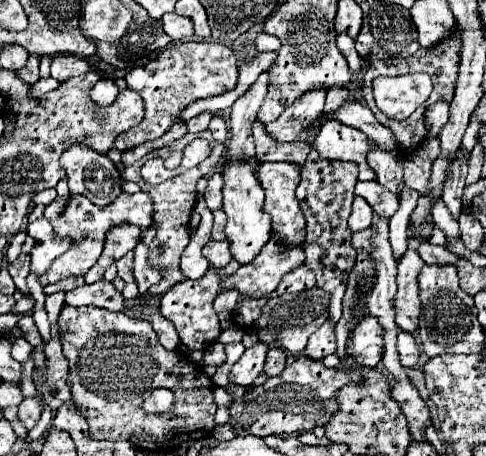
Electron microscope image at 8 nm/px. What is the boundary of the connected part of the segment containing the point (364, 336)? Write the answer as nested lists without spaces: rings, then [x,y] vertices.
[[[371,315],[360,321],[346,351],[352,353],[358,363],[376,367],[384,355],[384,327],[380,325],[380,321]]]

